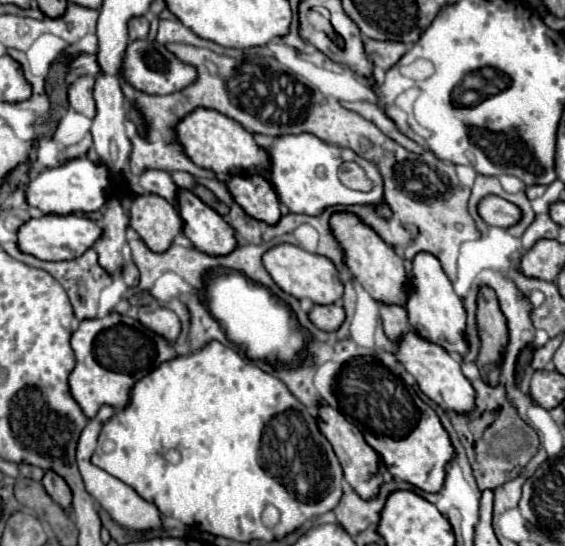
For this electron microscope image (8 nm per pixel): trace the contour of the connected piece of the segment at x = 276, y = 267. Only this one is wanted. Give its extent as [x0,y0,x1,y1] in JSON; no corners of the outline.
[262,244,342,304]

